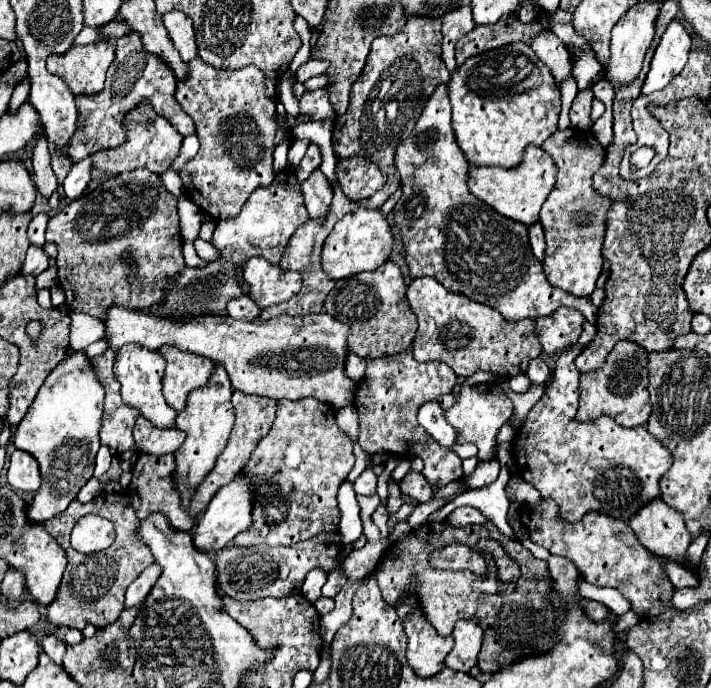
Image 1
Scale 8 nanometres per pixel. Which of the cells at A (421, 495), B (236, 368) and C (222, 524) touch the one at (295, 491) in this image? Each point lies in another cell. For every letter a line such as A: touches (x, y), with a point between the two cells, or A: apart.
A: apart
B: touches (309, 397)
C: touches (252, 505)

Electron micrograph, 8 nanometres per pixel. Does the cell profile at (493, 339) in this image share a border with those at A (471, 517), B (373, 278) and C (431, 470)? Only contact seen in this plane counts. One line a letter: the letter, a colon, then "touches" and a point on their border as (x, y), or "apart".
A: apart
B: touches (414, 314)
C: touches (437, 361)

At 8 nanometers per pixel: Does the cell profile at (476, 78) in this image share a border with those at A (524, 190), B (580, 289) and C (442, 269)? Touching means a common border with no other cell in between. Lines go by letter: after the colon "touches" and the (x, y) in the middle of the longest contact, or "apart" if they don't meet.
A: touches (508, 167)
B: touches (549, 137)
C: touches (453, 130)

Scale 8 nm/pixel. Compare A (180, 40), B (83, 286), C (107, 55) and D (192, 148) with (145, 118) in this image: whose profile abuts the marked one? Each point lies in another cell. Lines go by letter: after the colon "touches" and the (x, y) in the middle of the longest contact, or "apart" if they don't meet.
A: apart
B: touches (135, 169)
C: apart
D: touches (178, 152)

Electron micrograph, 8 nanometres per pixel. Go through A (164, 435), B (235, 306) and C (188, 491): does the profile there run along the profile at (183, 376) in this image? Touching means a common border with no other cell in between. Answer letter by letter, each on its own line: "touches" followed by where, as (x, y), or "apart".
A: apart
B: apart
C: touches (198, 387)

